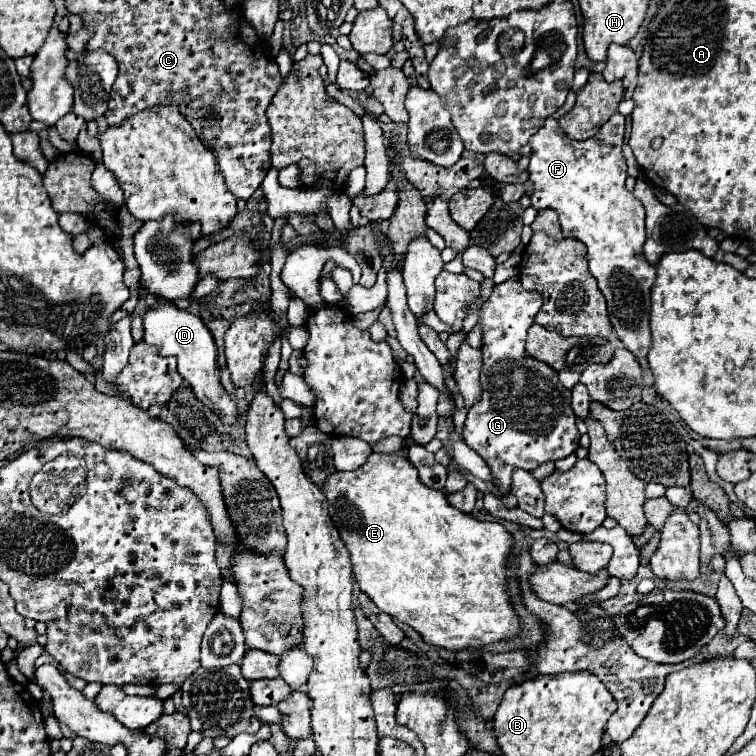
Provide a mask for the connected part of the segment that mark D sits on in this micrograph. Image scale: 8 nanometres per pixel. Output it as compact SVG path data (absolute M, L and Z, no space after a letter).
M157 299L157 301L161 301L161 303L143 317L143 325L145 325L145 339L143 341L149 343L149 345L161 347L161 355L177 357L179 375L185 381L189 381L195 397L205 407L209 407L213 413L217 413L217 417L225 425L237 423L237 419L239 419L237 403L233 401L233 397L221 385L219 365L217 365L217 347L215 347L215 341L213 341L209 329L205 327L205 323L201 321L199 315L177 309L175 305L171 305L165 299Z

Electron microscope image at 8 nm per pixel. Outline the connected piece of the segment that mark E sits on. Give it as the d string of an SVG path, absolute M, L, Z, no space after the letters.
M403 451L389 453L389 455L387 453L373 453L365 461L365 465L361 465L357 471L351 471L351 473L335 471L333 475L329 475L329 479L325 479L321 491L327 497L331 519L335 523L335 527L339 529L341 539L343 539L343 543L347 545L347 549L351 553L355 581L359 583L361 591L381 611L385 611L387 615L391 615L391 617L399 619L401 623L407 623L409 627L413 627L427 643L443 647L443 649L449 649L449 651L461 651L461 649L467 649L467 647L481 649L481 647L485 647L489 643L497 643L501 639L511 639L511 637L515 637L519 633L519 617L513 613L513 607L511 607L511 601L509 601L509 595L507 595L507 581L505 581L505 563L507 563L507 557L509 557L511 547L513 547L513 537L505 531L505 527L501 523L479 521L473 515L467 515L467 513L459 511L459 509L451 507L447 503L447 499L445 499L445 493L425 487L419 481L419 475L417 475L415 467L409 463L409 459L405 457Z

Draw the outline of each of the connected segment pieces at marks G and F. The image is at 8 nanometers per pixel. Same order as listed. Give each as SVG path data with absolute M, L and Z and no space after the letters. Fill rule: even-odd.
M513 277L501 285L495 285L489 301L481 311L479 325L483 329L483 367L481 367L481 401L473 405L465 421L465 443L475 449L491 469L491 477L503 495L511 493L511 475L515 469L533 471L545 461L565 459L579 447L579 431L571 409L571 391L565 389L547 363L529 357L525 351L527 329L533 325L537 311L543 305L543 297L537 291L525 291L519 277Z
M621 113L611 115L611 119L597 131L597 137L587 141L569 139L555 119L547 119L541 131L537 131L529 145L533 149L529 163L529 181L535 185L535 193L531 197L531 205L535 209L555 209L559 213L559 221L565 237L575 237L587 245L589 271L597 279L601 293L607 299L607 311L611 325L617 337L623 341L625 349L629 349L637 359L645 359L651 347L651 327L649 327L649 311L651 311L651 287L657 283L657 265L651 265L643 255L645 243L645 209L641 201L625 189L627 165L621 153L623 147L623 131L625 117Z

